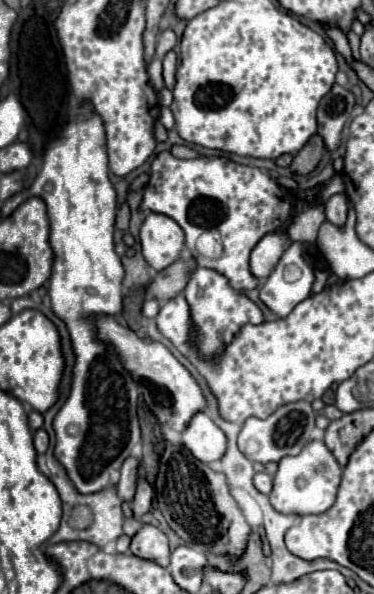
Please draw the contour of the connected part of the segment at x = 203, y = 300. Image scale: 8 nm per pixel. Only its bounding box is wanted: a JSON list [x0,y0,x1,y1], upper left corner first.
[184,266,264,362]

